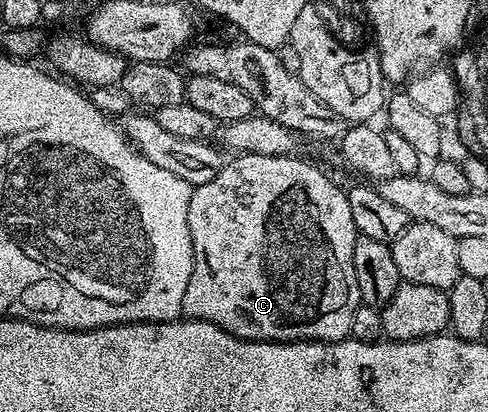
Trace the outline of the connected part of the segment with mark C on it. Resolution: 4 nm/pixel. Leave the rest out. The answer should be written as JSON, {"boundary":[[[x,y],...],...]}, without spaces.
{"boundary":[[[242,153],[225,160],[222,171],[218,171],[218,175],[214,175],[214,179],[210,179],[210,183],[202,183],[193,188],[190,195],[190,203],[188,204],[188,222],[190,223],[190,239],[194,247],[194,267],[190,275],[190,283],[186,283],[186,295],[182,295],[182,313],[185,318],[193,321],[209,321],[218,327],[222,327],[230,335],[241,337],[247,341],[342,341],[351,334],[352,324],[354,323],[354,311],[362,302],[360,300],[360,292],[358,291],[358,279],[354,275],[354,243],[358,234],[354,227],[354,215],[350,215],[348,194],[343,188],[340,190],[322,170],[315,169],[310,162],[299,161],[298,158],[299,156],[296,155],[291,157],[275,157],[274,155]]]}

